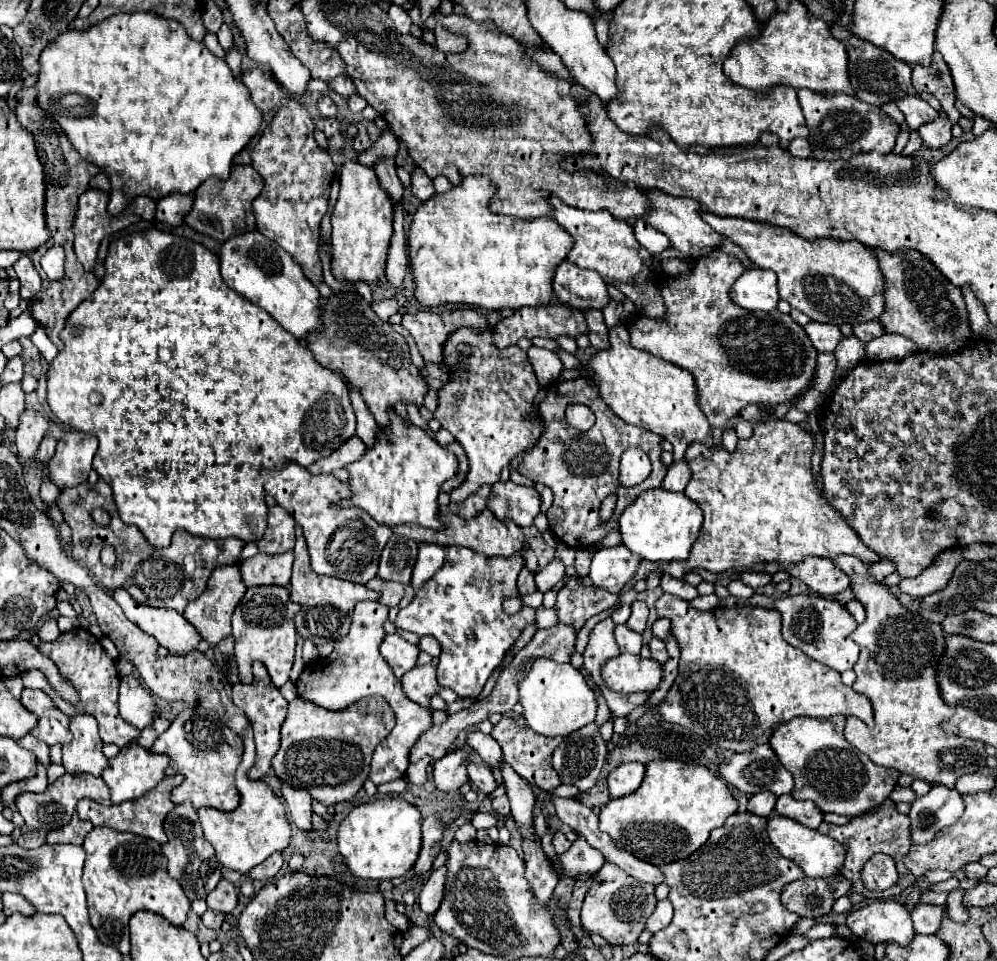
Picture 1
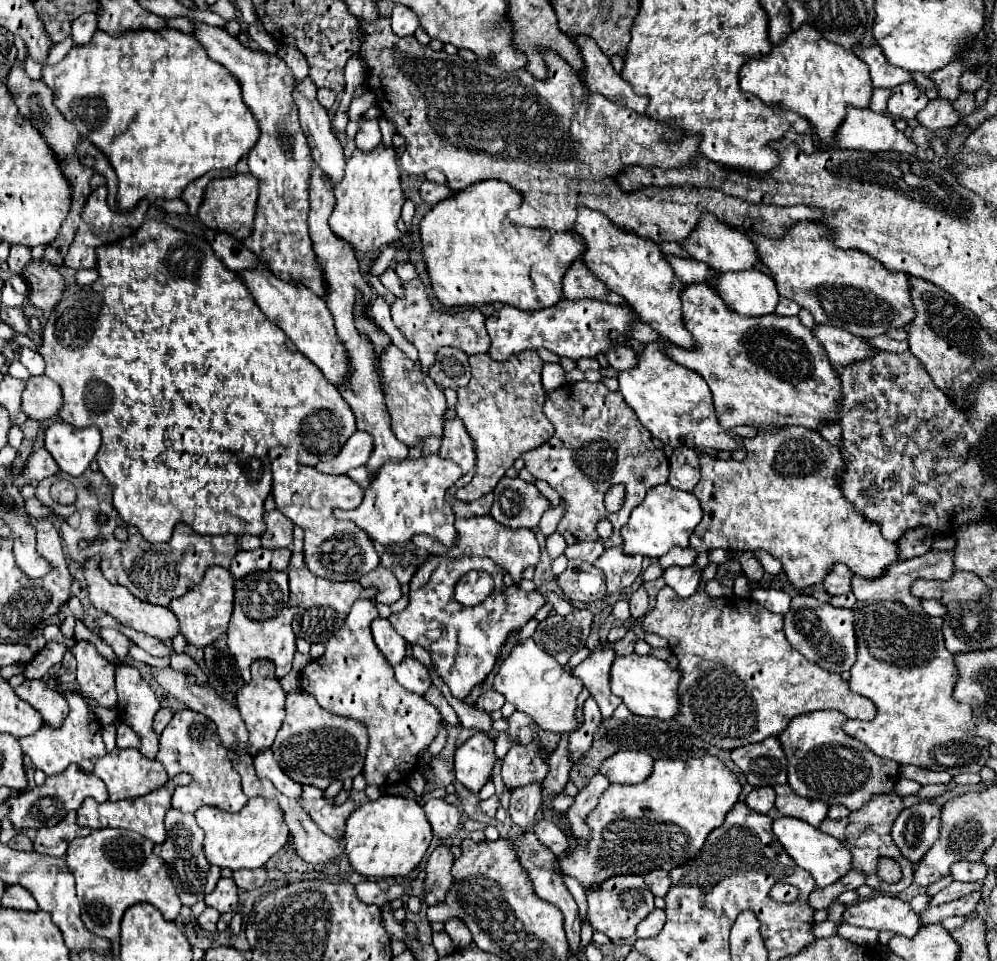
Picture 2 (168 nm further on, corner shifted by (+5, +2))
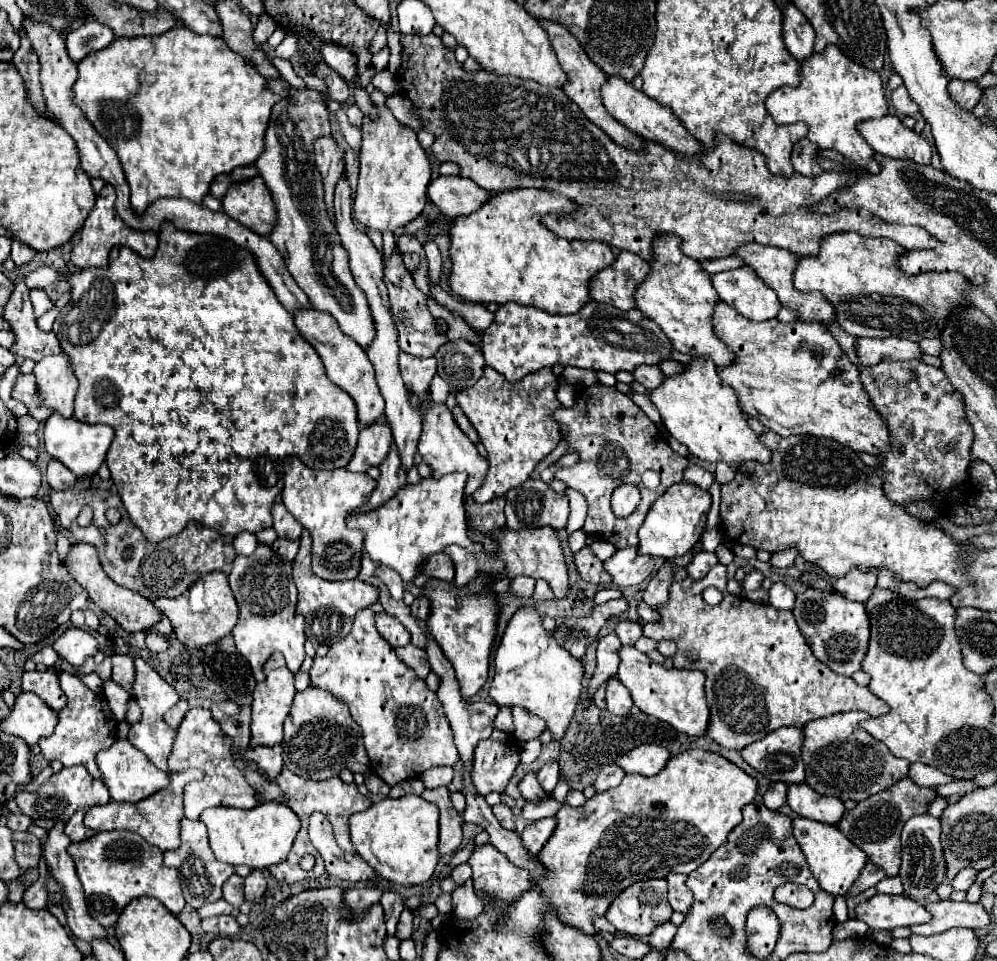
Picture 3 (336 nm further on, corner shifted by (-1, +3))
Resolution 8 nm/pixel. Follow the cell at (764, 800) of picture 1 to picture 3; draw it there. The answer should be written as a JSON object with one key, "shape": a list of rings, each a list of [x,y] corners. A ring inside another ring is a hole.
{"shape":[[[775,782],[767,788],[767,792],[763,794],[763,804],[769,810],[779,810],[785,804],[785,794],[787,794],[787,784],[783,782]]]}

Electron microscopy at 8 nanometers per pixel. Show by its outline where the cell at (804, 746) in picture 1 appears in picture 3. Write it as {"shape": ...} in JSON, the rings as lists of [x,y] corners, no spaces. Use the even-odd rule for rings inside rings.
{"shape":[[[841,712],[811,720],[803,726],[801,758],[805,764],[805,782],[817,794],[835,796],[843,802],[861,802],[881,790],[887,790],[897,780],[907,778],[909,762],[893,756],[883,742],[875,740],[857,726],[857,722],[867,718],[869,716],[865,712]]]}

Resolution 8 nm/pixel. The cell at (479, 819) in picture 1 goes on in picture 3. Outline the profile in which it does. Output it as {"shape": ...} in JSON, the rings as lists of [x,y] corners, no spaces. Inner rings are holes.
{"shape":[[[367,886],[367,888],[351,888],[351,890],[347,890],[347,894],[345,894],[347,906],[349,906],[353,912],[357,912],[357,914],[361,914],[363,908],[379,902],[379,898],[381,898],[381,890],[379,890],[379,888],[369,888],[369,886]]]}

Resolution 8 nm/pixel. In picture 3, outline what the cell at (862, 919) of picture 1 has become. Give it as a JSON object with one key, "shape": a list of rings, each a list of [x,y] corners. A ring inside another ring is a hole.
{"shape":[[[875,894],[873,898],[857,904],[855,916],[871,930],[889,930],[895,926],[913,926],[931,920],[931,914],[919,902],[907,896],[889,894]]]}

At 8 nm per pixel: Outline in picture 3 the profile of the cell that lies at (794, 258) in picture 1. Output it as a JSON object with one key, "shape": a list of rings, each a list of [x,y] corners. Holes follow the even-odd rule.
{"shape":[[[857,232],[827,234],[819,242],[819,254],[799,258],[793,286],[807,294],[821,292],[835,308],[835,318],[841,328],[853,338],[897,336],[913,342],[937,338],[951,310],[967,304],[963,292],[969,284],[955,272],[905,276],[897,268],[897,256],[901,252],[903,248],[887,238],[867,238]]]}

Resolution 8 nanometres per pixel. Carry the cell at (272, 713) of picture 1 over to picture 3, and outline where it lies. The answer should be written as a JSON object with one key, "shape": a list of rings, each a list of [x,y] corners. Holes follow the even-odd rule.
{"shape":[[[275,652],[265,662],[263,672],[265,672],[265,680],[261,684],[257,684],[257,688],[253,692],[253,702],[251,702],[253,722],[251,722],[251,744],[249,744],[249,748],[273,746],[273,744],[279,744],[283,740],[283,722],[289,714],[293,696],[297,694],[297,690],[293,686],[293,674],[287,670],[283,654]]]}

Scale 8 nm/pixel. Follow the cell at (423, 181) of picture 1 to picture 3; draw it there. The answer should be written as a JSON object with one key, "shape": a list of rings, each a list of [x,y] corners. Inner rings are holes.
{"shape":[[[439,176],[431,180],[427,196],[447,218],[471,214],[489,198],[489,194],[475,186],[473,180],[461,176]]]}

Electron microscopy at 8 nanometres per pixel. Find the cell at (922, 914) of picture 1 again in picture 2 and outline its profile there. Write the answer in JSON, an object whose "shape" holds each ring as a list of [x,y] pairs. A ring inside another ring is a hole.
{"shape":[[[953,881],[947,889],[939,891],[937,895],[933,895],[929,905],[941,905],[941,903],[947,903],[947,901],[959,899],[959,897],[969,895],[969,893],[973,893],[973,891],[979,891],[979,889],[981,889],[979,883],[959,883],[959,881]]]}

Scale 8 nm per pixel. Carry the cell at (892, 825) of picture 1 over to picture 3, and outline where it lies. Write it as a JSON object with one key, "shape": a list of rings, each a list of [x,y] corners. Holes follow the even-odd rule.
{"shape":[[[909,778],[895,782],[889,790],[883,790],[863,802],[859,802],[851,812],[845,812],[843,818],[839,820],[837,828],[855,844],[859,846],[867,858],[883,868],[887,876],[897,876],[899,866],[901,866],[901,844],[899,844],[899,834],[903,828],[903,822],[915,814],[927,812],[929,802],[935,798],[935,792],[931,788],[921,788],[915,786]]]}

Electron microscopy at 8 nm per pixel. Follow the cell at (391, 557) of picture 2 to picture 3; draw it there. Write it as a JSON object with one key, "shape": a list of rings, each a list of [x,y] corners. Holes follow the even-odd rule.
{"shape":[[[437,552],[437,554],[431,554],[427,560],[425,560],[425,566],[423,566],[423,576],[427,578],[439,578],[439,580],[453,580],[455,576],[455,568],[453,568],[453,562],[447,554],[443,552]]]}

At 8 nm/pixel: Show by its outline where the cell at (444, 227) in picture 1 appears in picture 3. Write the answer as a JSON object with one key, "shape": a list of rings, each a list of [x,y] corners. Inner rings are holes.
{"shape":[[[513,188],[491,196],[469,216],[457,216],[451,226],[451,274],[453,294],[467,302],[503,304],[517,302],[551,314],[569,314],[589,298],[587,282],[597,270],[615,260],[613,248],[603,242],[563,240],[539,224],[539,216],[565,214],[573,204],[549,190]]]}

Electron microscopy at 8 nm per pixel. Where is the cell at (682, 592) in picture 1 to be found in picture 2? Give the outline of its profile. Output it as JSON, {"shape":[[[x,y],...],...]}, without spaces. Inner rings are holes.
{"shape":[[[669,567],[663,573],[663,579],[679,597],[691,597],[697,591],[697,585],[701,581],[701,567]]]}

